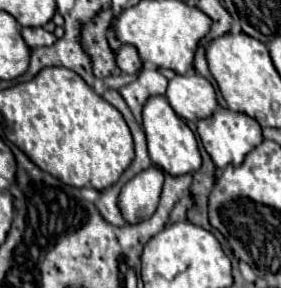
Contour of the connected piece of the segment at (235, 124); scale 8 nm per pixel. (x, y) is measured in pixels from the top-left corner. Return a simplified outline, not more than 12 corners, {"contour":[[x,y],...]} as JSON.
{"contour":[[219,107],[197,121],[213,163],[239,165],[263,141],[255,119]]}

